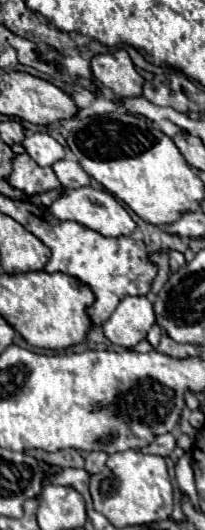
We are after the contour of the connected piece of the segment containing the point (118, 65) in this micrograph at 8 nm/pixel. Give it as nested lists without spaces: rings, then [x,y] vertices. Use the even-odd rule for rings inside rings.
[[[117,50],[117,58],[109,52],[95,54],[91,58],[93,78],[107,86],[117,96],[139,96],[143,78],[135,70],[129,54],[125,50]]]

